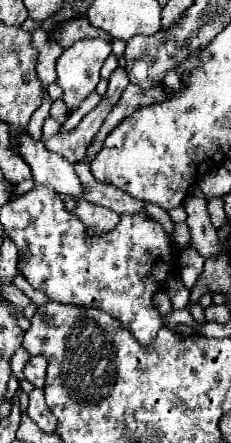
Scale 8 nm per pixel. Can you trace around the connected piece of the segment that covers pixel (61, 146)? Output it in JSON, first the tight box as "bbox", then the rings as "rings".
{"bbox":[43,93,121,163],"rings":[[[105,93],[103,99],[101,99],[101,103],[99,103],[91,113],[87,113],[73,131],[69,131],[69,133],[65,133],[65,135],[57,133],[57,135],[45,139],[45,141],[43,141],[45,147],[47,147],[49,151],[55,151],[55,153],[63,155],[69,163],[79,161],[79,159],[85,155],[91,139],[93,139],[95,133],[99,131],[103,119],[107,117],[107,111],[111,111],[111,107],[119,101],[119,97],[121,97],[121,95],[107,95],[107,93]]]}

